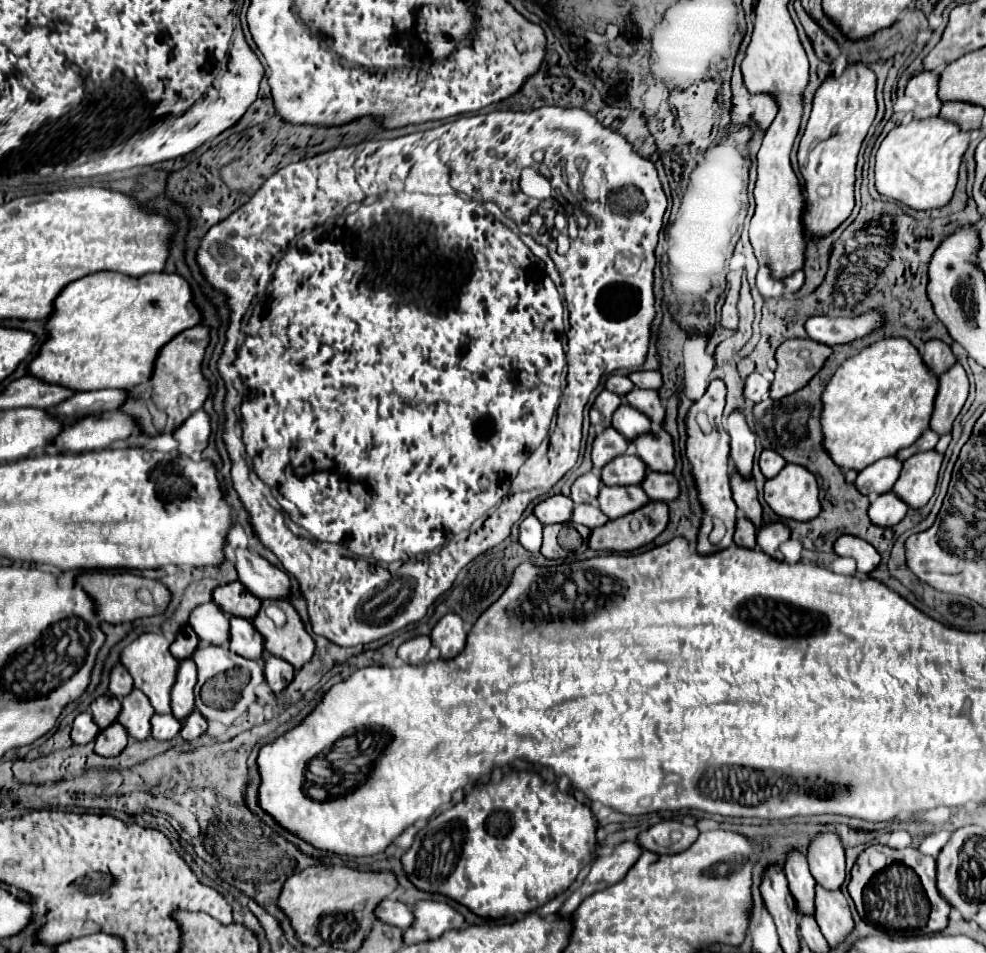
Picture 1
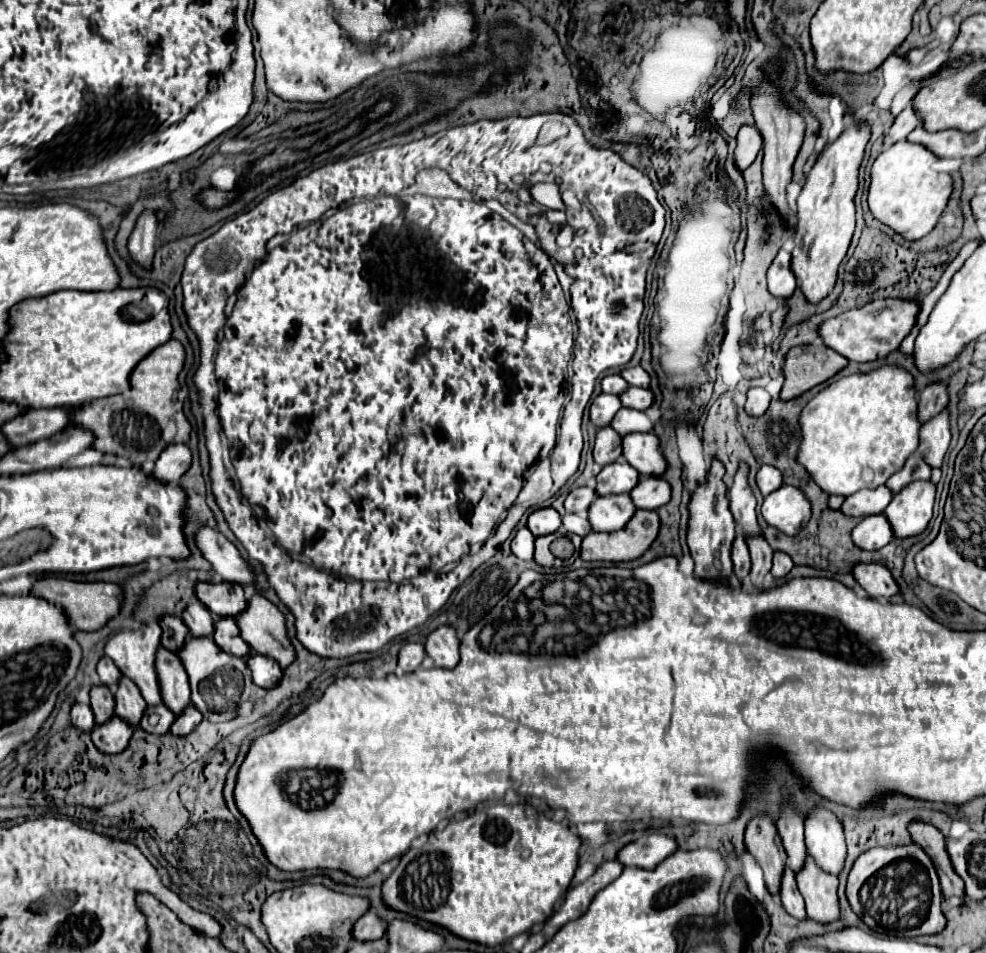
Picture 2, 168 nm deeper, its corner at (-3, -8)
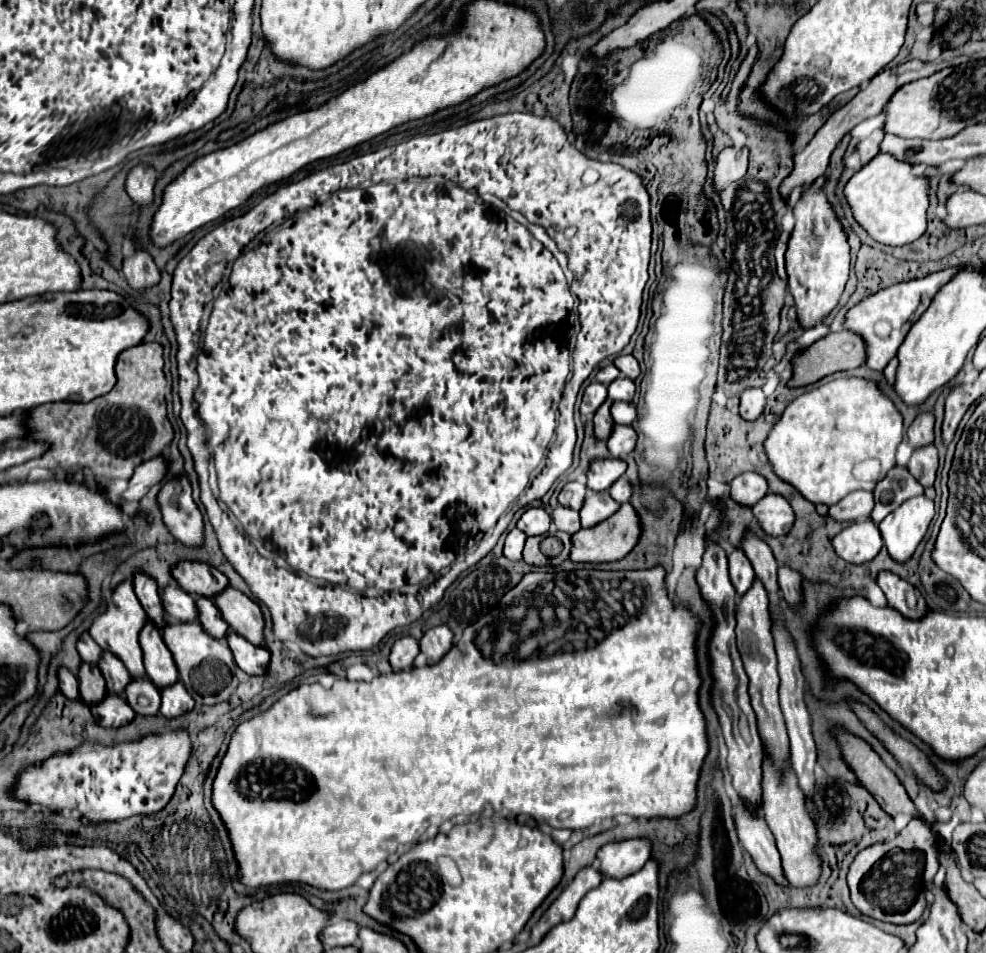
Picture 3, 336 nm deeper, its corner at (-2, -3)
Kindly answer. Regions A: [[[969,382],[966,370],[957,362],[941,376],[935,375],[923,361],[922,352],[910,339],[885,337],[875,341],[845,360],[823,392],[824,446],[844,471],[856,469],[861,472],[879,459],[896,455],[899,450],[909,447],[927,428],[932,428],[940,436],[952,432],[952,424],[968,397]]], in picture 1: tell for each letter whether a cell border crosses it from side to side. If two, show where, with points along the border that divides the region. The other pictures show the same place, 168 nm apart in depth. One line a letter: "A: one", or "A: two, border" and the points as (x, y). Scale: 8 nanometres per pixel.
A: two, border (938, 376), (938, 390), (929, 420), (930, 427)

